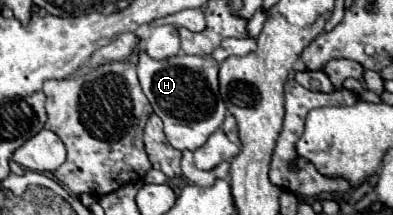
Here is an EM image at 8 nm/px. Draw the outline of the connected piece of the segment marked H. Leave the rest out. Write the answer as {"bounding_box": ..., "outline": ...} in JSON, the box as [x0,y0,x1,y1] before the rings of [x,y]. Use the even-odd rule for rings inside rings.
{"bounding_box":[138,53,226,151],"outline":[[[140,53],[138,79],[154,113],[164,121],[164,133],[174,149],[196,151],[222,125],[226,105],[218,93],[218,61],[214,57],[176,55],[156,61]]]}

